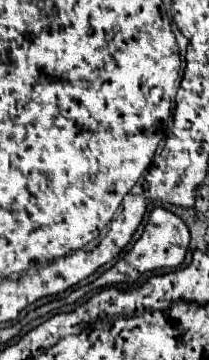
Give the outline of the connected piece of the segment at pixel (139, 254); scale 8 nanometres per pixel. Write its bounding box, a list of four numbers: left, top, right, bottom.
[92,207,190,289]

